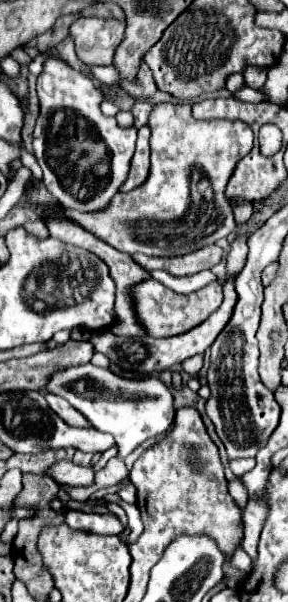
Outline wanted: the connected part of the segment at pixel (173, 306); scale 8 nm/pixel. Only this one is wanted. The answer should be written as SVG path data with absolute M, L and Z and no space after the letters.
M155 279L143 281L143 285L135 289L135 311L139 311L139 323L145 325L151 337L171 337L187 333L189 329L203 323L221 305L221 301L223 293L219 283L211 283L191 295L179 295Z

